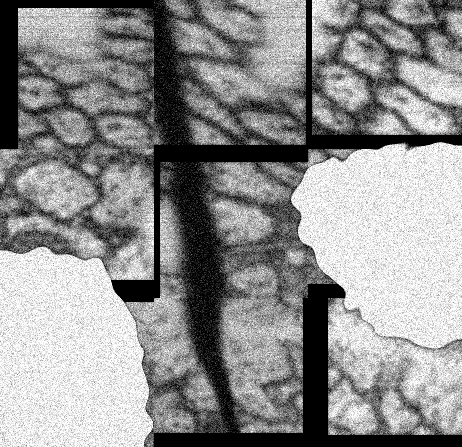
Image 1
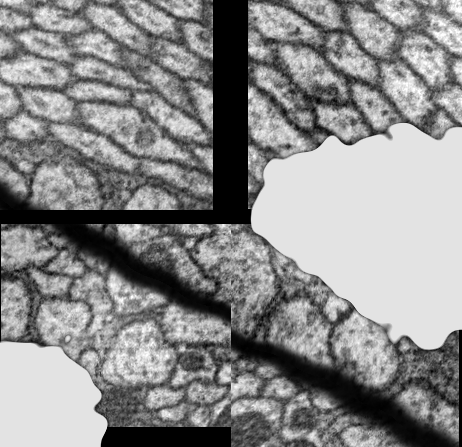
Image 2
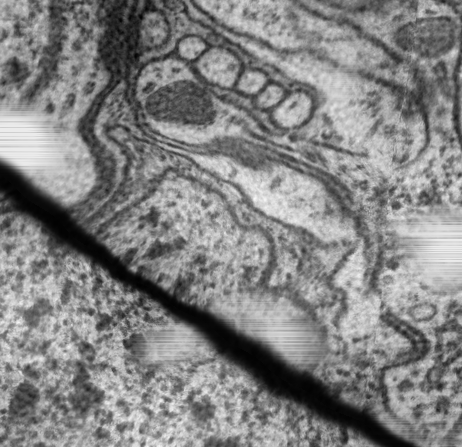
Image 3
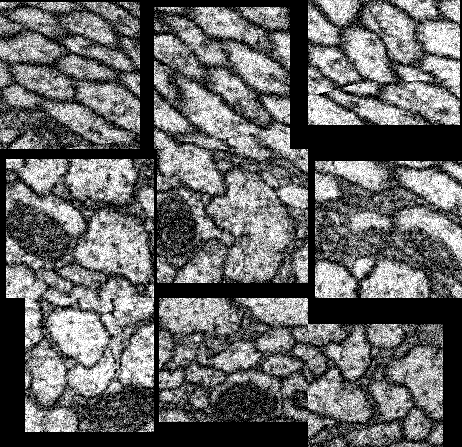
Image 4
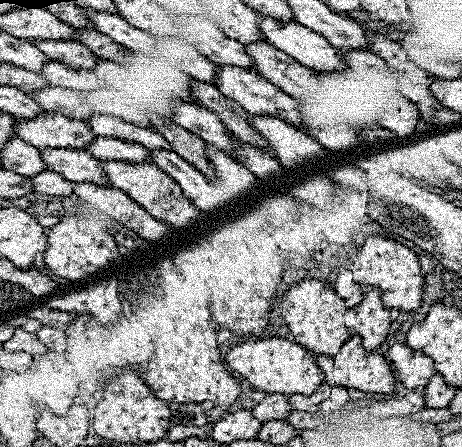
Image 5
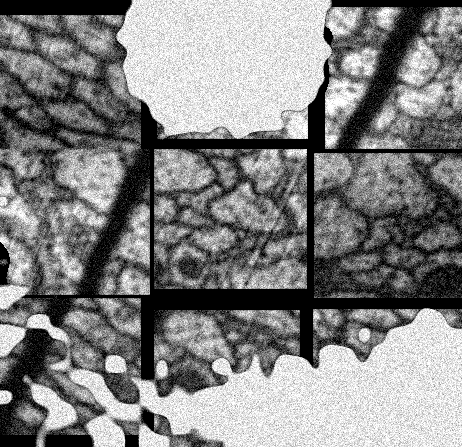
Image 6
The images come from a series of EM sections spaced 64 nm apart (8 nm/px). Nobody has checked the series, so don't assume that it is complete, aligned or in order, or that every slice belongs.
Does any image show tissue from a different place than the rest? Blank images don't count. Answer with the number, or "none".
3

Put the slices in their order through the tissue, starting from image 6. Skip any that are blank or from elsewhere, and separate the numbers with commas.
6, 4, 5, 2, 1

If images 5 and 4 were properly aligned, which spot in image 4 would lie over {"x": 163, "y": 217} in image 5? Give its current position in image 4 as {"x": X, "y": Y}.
{"x": 114, "y": 122}

